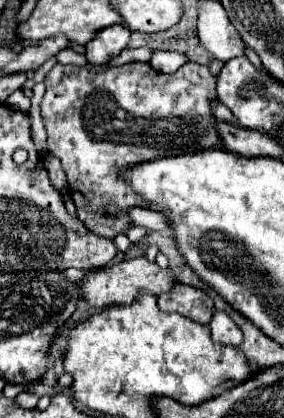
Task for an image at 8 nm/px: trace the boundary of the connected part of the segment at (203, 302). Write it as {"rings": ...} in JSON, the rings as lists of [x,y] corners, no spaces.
{"rings":[[[178,283],[170,293],[160,295],[158,297],[158,305],[166,311],[166,313],[180,313],[192,321],[198,323],[208,323],[214,315],[214,301],[210,301],[210,297],[196,287],[188,287]]]}

